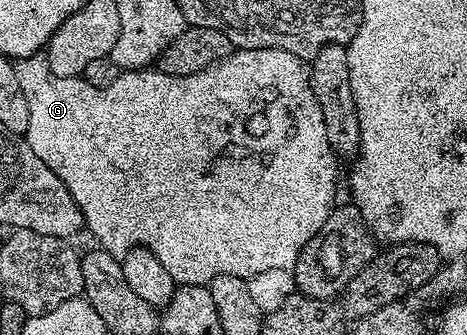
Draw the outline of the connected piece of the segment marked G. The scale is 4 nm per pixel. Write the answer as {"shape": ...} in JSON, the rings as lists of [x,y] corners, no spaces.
{"shape":[[[242,48],[212,68],[204,68],[202,72],[172,76],[160,70],[125,70],[111,86],[102,88],[89,85],[81,76],[57,77],[41,58],[22,59],[16,65],[16,70],[23,98],[27,98],[29,115],[23,139],[29,143],[31,150],[35,150],[35,154],[39,154],[39,158],[43,158],[43,162],[47,162],[47,166],[51,166],[51,170],[55,170],[55,174],[59,174],[63,186],[67,186],[71,198],[75,198],[83,214],[87,232],[97,236],[96,243],[118,258],[140,248],[148,250],[156,260],[163,262],[163,270],[171,274],[174,285],[208,286],[220,276],[252,278],[265,270],[292,269],[303,246],[307,246],[307,242],[319,234],[318,224],[295,224],[295,214],[297,210],[301,212],[301,204],[305,204],[303,208],[309,212],[315,212],[313,216],[319,222],[319,204],[338,203],[338,153],[327,138],[323,110],[315,98],[315,90],[311,90],[309,68],[300,56],[278,48]]]}

